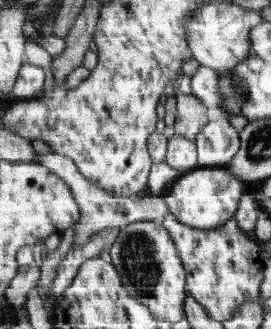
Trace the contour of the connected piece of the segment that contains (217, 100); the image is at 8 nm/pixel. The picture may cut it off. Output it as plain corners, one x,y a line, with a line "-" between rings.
201,65
191,78
192,94
208,107
210,121
226,114
224,96
220,91
218,79
218,72

